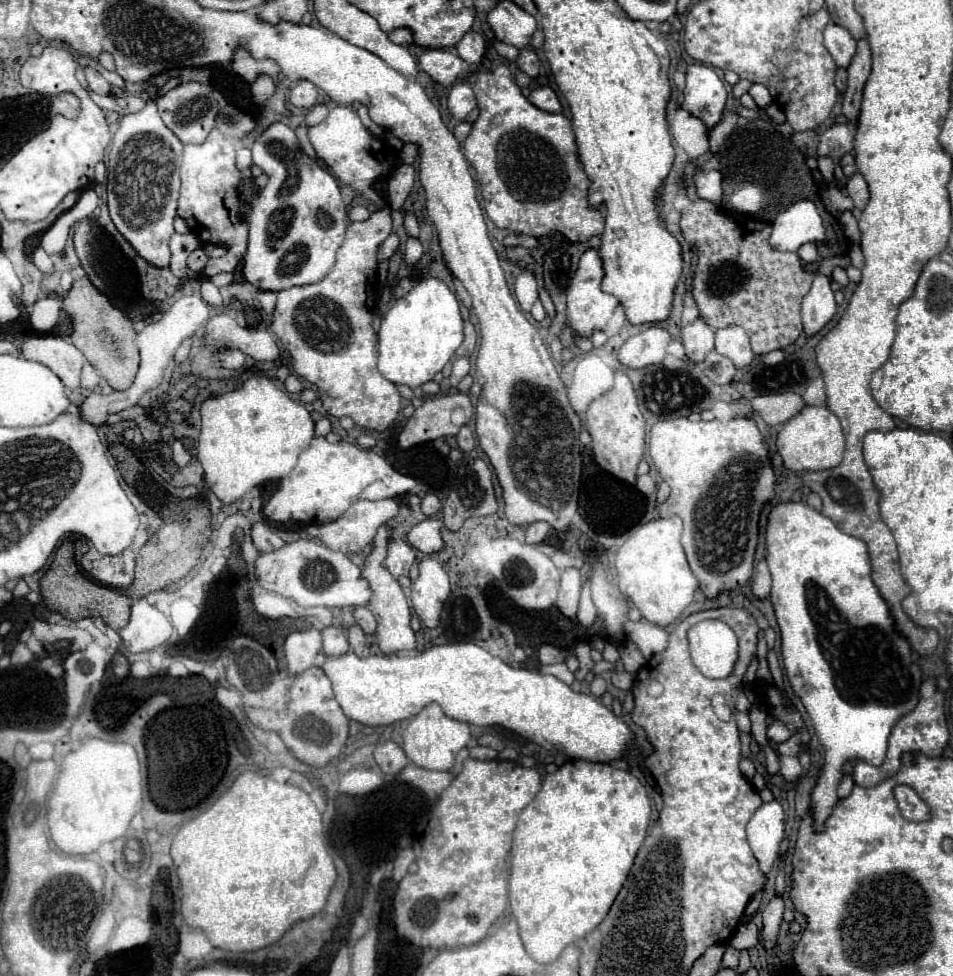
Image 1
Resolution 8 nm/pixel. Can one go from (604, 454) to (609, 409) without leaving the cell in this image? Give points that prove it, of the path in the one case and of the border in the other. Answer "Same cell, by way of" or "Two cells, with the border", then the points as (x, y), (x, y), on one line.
Same cell, by way of (623, 429)

